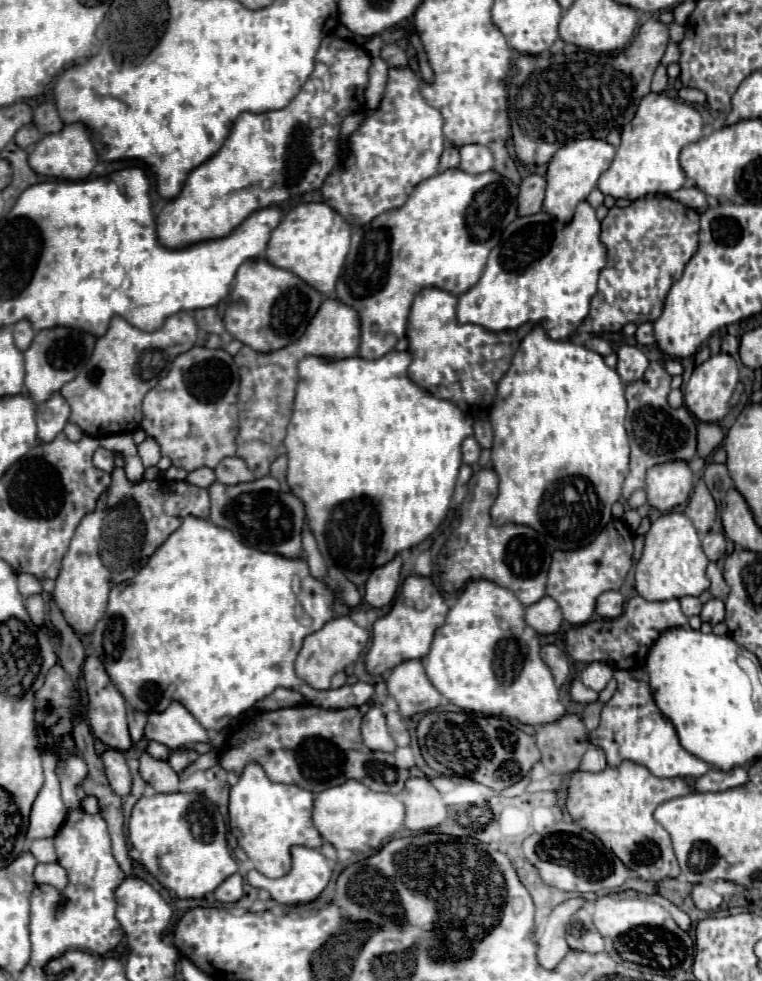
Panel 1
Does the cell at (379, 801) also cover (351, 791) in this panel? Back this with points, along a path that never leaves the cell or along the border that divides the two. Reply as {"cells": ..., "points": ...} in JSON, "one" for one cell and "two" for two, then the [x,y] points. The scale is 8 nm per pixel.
{"cells":"one","points":[[374,802]]}

